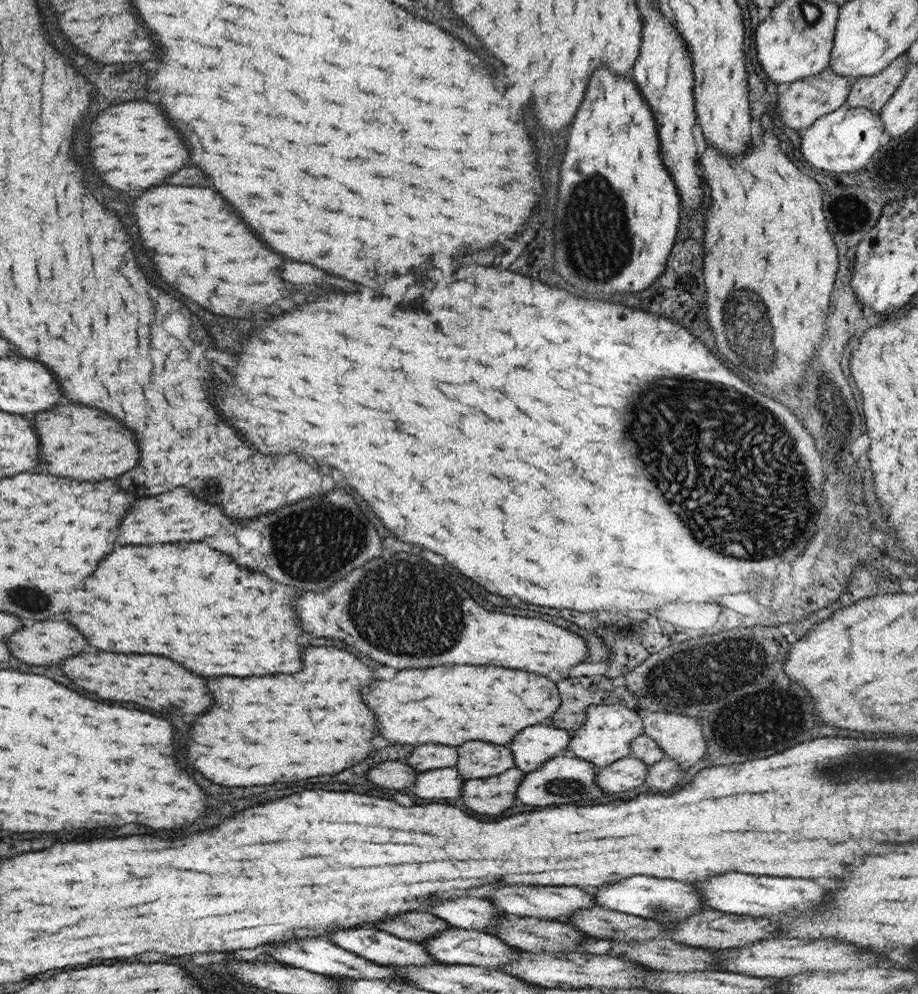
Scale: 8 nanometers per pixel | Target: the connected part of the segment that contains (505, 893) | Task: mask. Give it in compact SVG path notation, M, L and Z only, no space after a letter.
M503 886L495 890L491 902L501 912L548 921L564 920L576 914L580 908L591 908L596 905L593 894L573 886L537 886L537 888L535 886Z

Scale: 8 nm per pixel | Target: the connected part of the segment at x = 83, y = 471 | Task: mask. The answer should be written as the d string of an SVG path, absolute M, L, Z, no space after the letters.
M67 404L49 408L45 412L35 414L33 428L39 436L41 448L37 472L67 476L75 480L113 479L130 471L140 459L133 432L129 432L111 416L105 416L105 412L97 412L89 406Z

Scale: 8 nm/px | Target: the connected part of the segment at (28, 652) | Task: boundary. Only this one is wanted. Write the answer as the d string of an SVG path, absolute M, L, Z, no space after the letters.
M24 622L21 628L18 628L13 634L9 634L3 639L3 642L9 647L13 658L17 658L33 666L45 666L45 664L57 664L69 656L79 654L87 644L75 628L69 626L69 622Z

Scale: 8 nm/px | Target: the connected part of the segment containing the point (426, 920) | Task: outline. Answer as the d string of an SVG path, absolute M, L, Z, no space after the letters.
M405 912L405 914L393 916L391 920L383 920L379 924L373 924L373 926L395 938L416 943L451 927L448 922L433 914L425 914L425 912Z

